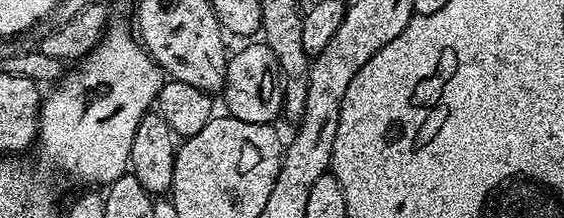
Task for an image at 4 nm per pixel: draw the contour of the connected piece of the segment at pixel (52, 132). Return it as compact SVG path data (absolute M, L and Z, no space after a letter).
M110 25L104 31L103 37L94 45L93 49L76 63L77 66L73 71L66 73L61 81L52 87L50 94L44 95L41 103L41 117L37 120L37 128L39 131L39 147L41 146L41 160L45 167L54 166L57 170L62 170L65 174L70 174L73 178L78 178L81 182L102 182L108 184L119 180L130 169L131 163L129 157L131 156L131 144L135 140L135 128L139 128L139 120L143 120L143 116L150 113L151 107L156 103L157 94L161 91L163 85L163 71L149 51L141 45L140 41L131 33L125 26Z

